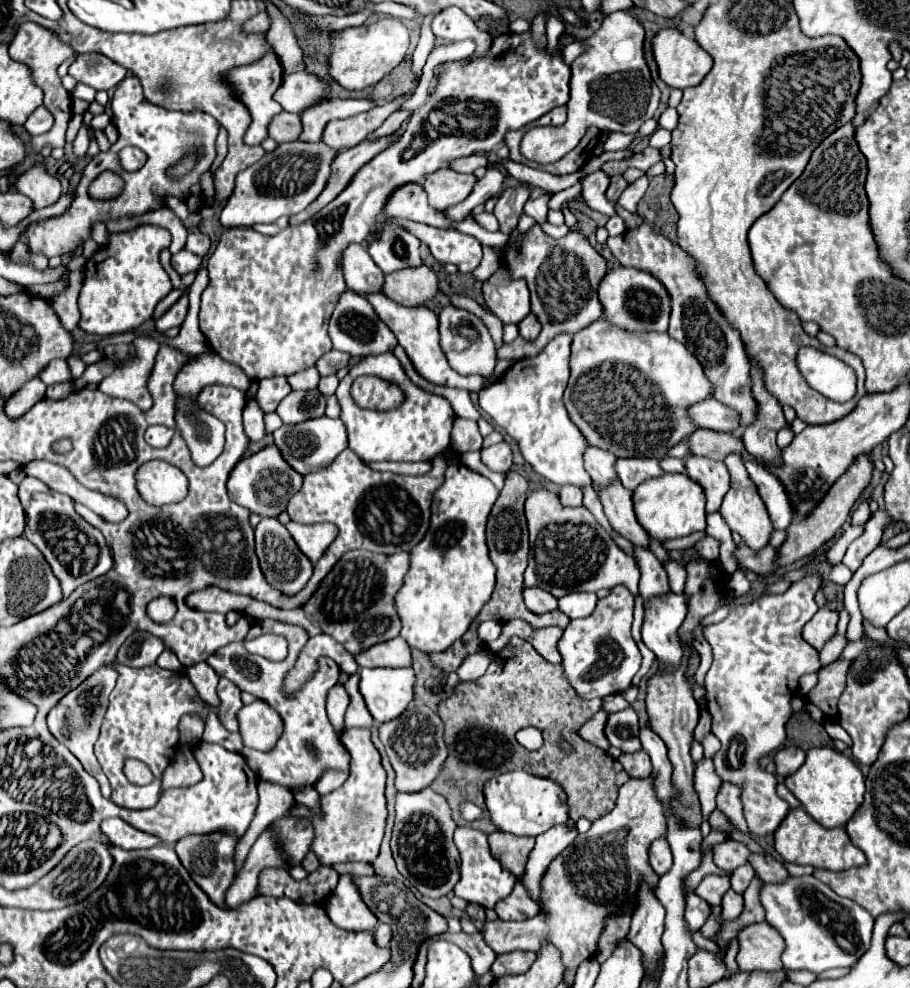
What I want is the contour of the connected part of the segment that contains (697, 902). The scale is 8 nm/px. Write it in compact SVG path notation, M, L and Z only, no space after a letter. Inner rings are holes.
M688 893L686 909L684 909L684 921L686 921L688 929L692 929L692 931L700 929L708 915L710 915L710 905L704 899L700 899L696 893Z

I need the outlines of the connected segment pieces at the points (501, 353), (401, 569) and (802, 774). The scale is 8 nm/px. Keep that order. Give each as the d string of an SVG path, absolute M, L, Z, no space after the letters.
M536 223L524 233L524 237L520 237L514 247L508 245L508 249L504 249L502 263L510 275L528 281L534 315L542 323L542 333L536 341L525 341L518 336L510 345L498 349L498 359L518 361L524 357L536 357L552 337L560 333L574 335L576 331L588 327L602 317L602 305L598 301L598 283L606 275L606 261L582 233L570 231L562 239L552 239Z
M348 551L334 565L328 577L320 583L312 599L304 607L294 611L276 609L268 603L256 601L246 595L222 591L215 586L191 593L187 597L187 604L191 608L204 612L236 611L242 615L250 615L254 619L284 621L284 623L302 627L310 637L318 633L328 633L338 643L342 643L352 655L358 655L376 643L382 643L400 635L402 623L394 607L394 595L404 583L404 575L408 573L408 569L410 569L410 553L380 555L372 551Z
M830 747L810 749L804 765L794 775L786 777L784 783L802 801L806 813L810 813L822 827L828 829L844 827L846 821L852 819L852 815L864 801L864 789L866 789L864 775L858 769L858 765Z

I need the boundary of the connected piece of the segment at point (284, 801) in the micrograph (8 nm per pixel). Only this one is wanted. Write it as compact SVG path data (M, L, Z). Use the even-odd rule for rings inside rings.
M260 781L258 783L258 795L260 795L260 803L256 809L256 817L254 817L250 829L246 831L246 835L238 841L236 851L234 851L236 873L242 869L250 847L254 845L256 837L260 837L260 833L266 829L266 825L280 819L282 815L288 813L288 809L294 807L292 791L282 789L282 785L272 785L268 781Z

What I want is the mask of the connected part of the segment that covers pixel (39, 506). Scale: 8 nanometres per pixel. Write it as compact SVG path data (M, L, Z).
M24 477L20 483L20 501L28 517L28 533L24 533L24 537L42 551L60 581L64 597L70 597L76 587L104 575L112 567L112 551L106 545L104 535L74 511L74 501L68 495L52 493L52 489L36 477Z

